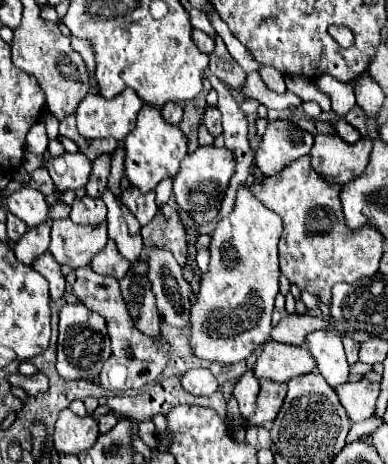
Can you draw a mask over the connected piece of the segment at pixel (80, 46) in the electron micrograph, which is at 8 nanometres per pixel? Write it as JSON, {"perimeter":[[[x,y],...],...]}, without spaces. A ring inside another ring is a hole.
{"perimeter":[[[70,35],[69,38],[73,49],[75,49],[83,58],[89,73],[90,83],[92,84],[92,87],[95,87],[97,83],[95,78],[96,62],[95,54],[91,48],[90,42],[73,35]]]}

